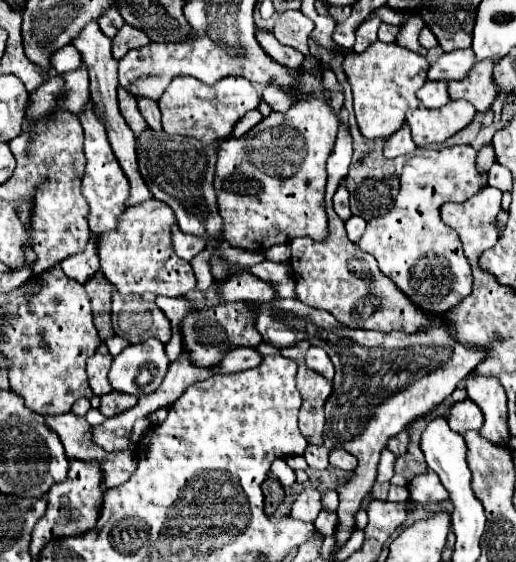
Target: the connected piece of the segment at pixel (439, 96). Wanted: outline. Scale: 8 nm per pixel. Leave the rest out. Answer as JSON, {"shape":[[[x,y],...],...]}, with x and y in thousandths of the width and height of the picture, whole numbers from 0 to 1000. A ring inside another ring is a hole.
{"shape":[[[826,141],[826,148],[810,158],[806,169],[818,180],[818,187],[829,190],[829,194],[849,194],[864,180],[872,180],[868,162],[864,162],[864,148],[841,148],[833,141]]]}

